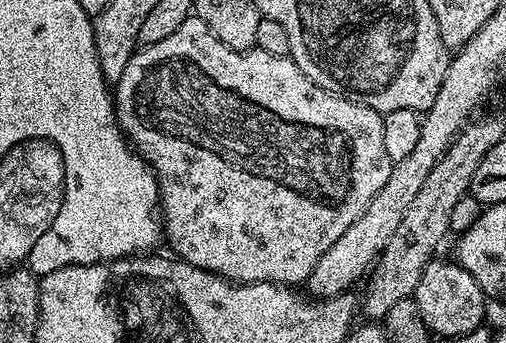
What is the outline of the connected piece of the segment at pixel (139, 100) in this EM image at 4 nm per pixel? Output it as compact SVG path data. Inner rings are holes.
M196 16L183 20L183 24L179 24L179 28L175 28L175 32L171 32L171 36L163 36L163 40L159 40L159 44L142 46L138 49L127 64L123 76L115 83L115 105L117 107L117 121L120 122L126 138L129 139L134 151L148 162L150 170L157 176L159 214L163 219L163 238L167 246L169 242L170 248L174 250L170 251L180 261L190 262L193 266L203 268L212 274L218 274L221 278L228 278L231 282L271 282L278 286L290 288L296 287L298 285L296 282L304 283L311 276L311 272L317 261L323 256L323 252L327 252L327 248L331 248L331 244L335 244L335 240L339 240L339 236L343 236L343 232L347 232L347 228L351 228L351 224L355 224L355 220L359 220L359 216L363 216L367 204L371 204L371 200L375 200L375 192L379 192L379 188L383 188L383 184L387 184L387 176L391 176L391 168L394 162L387 154L386 145L384 144L384 120L382 115L372 110L370 106L365 106L361 102L352 102L350 98L344 98L341 94L332 94L319 84L315 84L296 66L290 57L271 56L267 52L256 48L244 52L227 48L227 44L220 42L211 32L211 28L207 28L207 24L203 24L203 20Z

